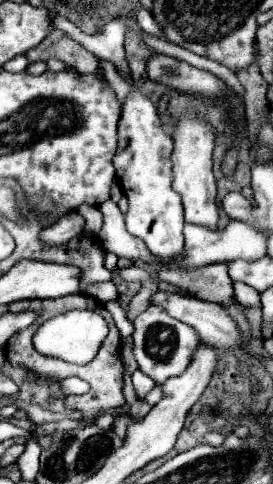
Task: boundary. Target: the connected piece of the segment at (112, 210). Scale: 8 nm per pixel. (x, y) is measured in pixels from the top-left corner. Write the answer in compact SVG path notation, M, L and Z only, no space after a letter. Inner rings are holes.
M106 200L98 208L104 214L104 226L98 234L98 240L106 252L114 252L118 258L128 258L132 262L146 262L146 264L160 262L160 266L166 266L164 260L154 256L140 238L132 236L126 230L124 214L120 212L118 204L114 204L112 200Z

